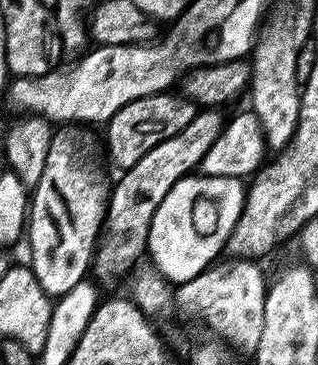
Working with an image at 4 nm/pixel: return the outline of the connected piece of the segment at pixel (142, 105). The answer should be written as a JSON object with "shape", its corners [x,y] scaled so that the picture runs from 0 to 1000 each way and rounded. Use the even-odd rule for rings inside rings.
{"shape":[[[544,252],[516,258],[478,258],[450,263],[362,307],[362,318],[343,337],[330,367],[330,389],[343,397],[343,433],[384,468],[412,460],[437,427],[475,416],[487,395],[550,373],[550,362],[575,362],[588,340],[619,315],[623,293],[582,263],[553,268]]]}

